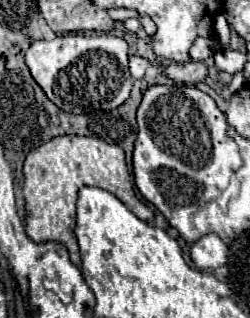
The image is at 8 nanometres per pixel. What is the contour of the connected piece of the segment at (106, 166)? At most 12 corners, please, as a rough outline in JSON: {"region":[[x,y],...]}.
{"region":[[54,137],[26,155],[26,235],[60,241],[80,267],[78,189],[114,193],[138,219],[124,151]]}

